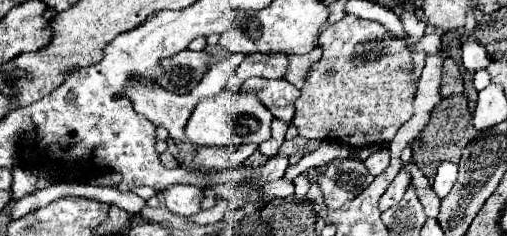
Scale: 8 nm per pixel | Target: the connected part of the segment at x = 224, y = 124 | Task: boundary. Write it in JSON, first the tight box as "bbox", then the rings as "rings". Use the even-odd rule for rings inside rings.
{"bbox":[185,90,273,146],"rings":[[[223,90],[213,98],[203,98],[195,106],[185,126],[185,134],[197,146],[239,146],[247,142],[261,144],[271,136],[271,120],[273,114],[263,106],[263,102],[255,94],[245,94],[245,92],[231,94]]]}

